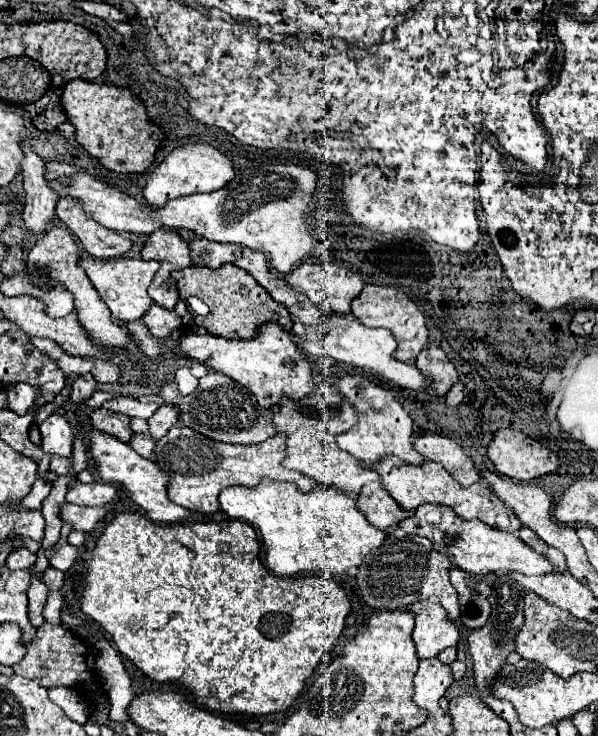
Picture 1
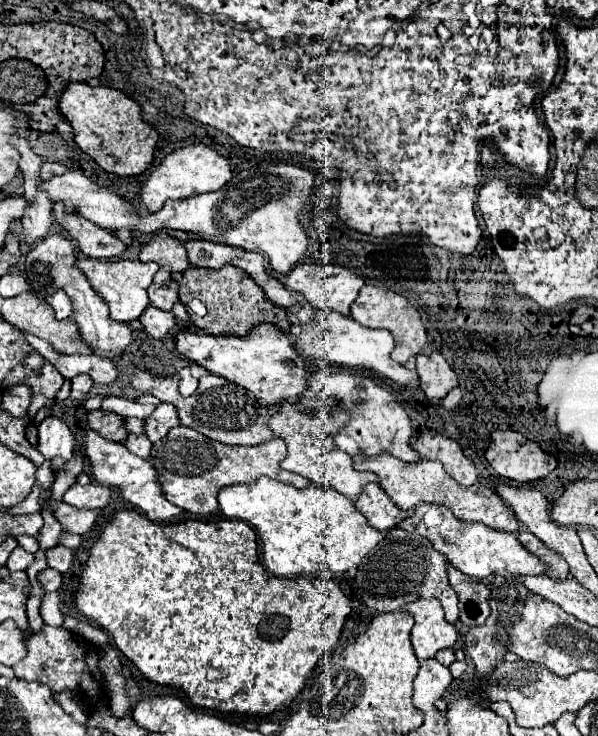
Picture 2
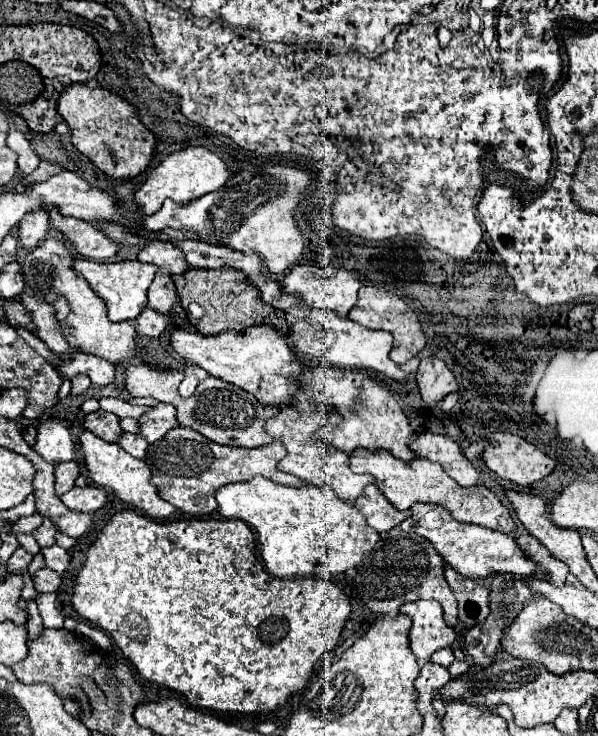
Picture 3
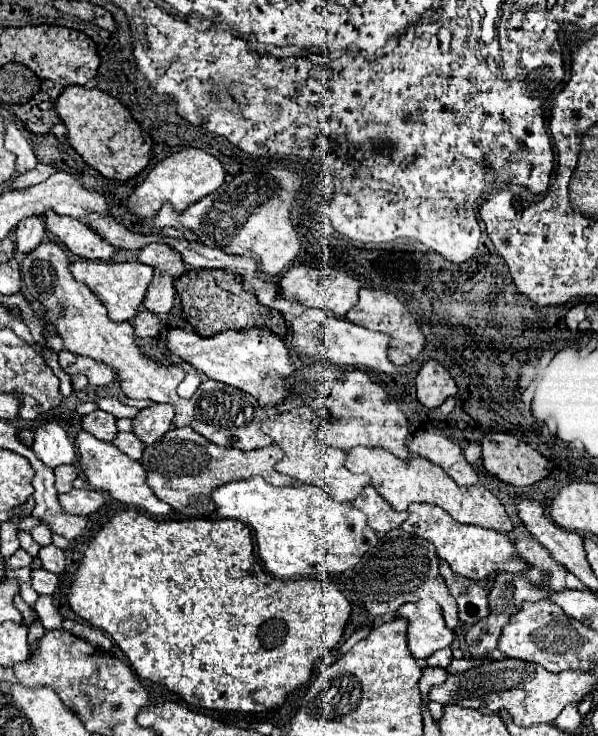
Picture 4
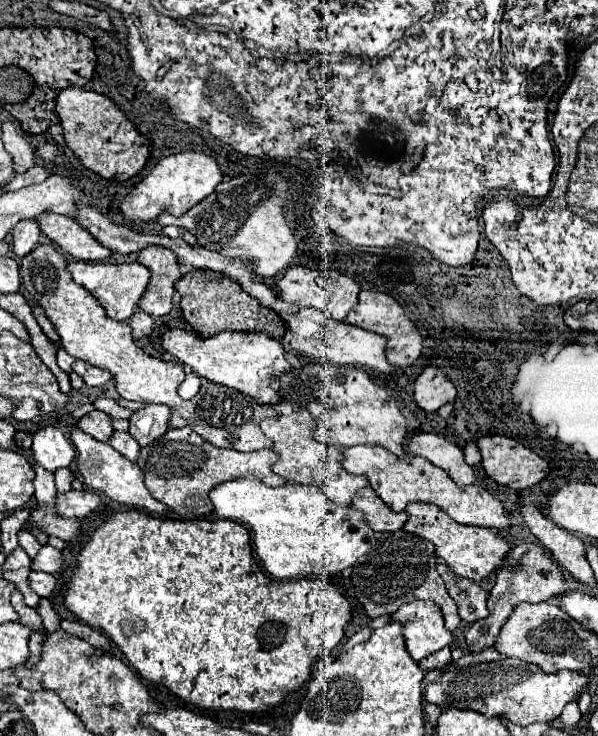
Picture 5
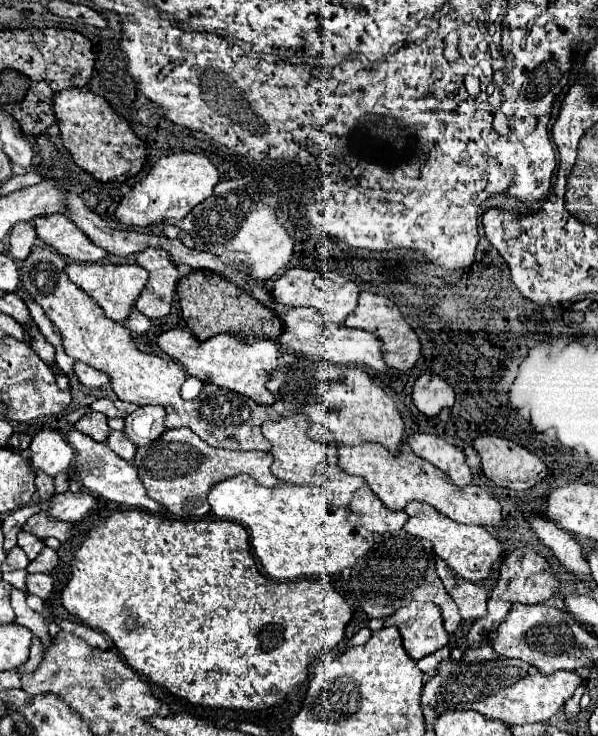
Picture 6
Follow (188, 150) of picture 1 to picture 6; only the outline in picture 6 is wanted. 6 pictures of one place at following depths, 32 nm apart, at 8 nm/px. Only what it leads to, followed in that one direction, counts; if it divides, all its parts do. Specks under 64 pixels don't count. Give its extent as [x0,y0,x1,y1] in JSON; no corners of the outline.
[114,152,220,226]

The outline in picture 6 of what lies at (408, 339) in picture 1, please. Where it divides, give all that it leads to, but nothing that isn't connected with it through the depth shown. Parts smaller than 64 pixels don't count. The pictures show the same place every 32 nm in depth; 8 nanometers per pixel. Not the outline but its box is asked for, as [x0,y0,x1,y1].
[344,292,420,370]

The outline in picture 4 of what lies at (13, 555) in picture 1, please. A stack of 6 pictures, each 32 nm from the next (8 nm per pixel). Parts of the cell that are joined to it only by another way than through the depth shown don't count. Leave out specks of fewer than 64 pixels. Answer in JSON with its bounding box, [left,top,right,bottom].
[6,548,32,570]

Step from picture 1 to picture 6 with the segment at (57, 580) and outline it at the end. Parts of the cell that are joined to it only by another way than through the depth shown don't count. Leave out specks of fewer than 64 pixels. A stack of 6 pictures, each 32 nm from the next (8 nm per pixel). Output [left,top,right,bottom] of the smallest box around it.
[26,572,54,600]

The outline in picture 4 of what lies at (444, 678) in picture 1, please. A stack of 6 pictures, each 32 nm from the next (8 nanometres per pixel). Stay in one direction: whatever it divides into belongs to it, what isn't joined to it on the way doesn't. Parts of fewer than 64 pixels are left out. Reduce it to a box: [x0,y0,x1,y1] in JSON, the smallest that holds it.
[418,666,448,712]

